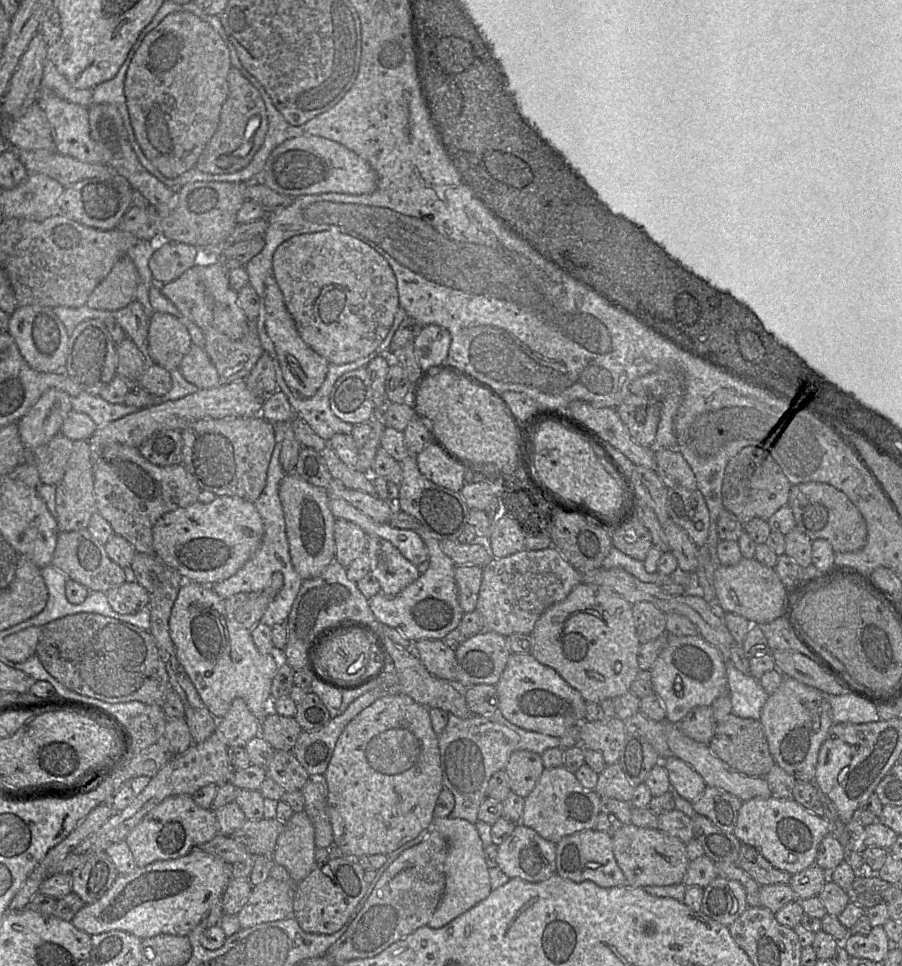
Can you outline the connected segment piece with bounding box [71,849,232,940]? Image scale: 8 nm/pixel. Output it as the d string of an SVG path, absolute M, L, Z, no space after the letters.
M200 849L176 859L152 862L129 874L119 874L109 890L98 901L85 904L71 922L90 936L112 930L123 930L142 940L159 934L187 936L200 924L214 901L222 898L231 879L231 865Z

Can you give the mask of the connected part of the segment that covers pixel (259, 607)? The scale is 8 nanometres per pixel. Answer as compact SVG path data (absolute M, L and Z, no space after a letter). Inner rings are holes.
M276 572L272 577L270 586L256 592L250 592L251 594L246 604L233 613L235 619L246 628L255 627L282 589L283 584L283 574Z

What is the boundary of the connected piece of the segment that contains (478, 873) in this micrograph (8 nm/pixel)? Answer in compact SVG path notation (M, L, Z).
M434 818L432 830L440 832L449 844L445 862L445 891L427 924L432 928L441 928L484 900L491 893L492 888L485 849L476 824L460 818Z

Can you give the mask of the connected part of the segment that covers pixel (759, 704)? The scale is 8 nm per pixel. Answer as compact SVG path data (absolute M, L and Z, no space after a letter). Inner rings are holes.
M727 660L726 675L732 713L742 718L759 719L761 709L769 696L759 680L751 674L743 674Z

